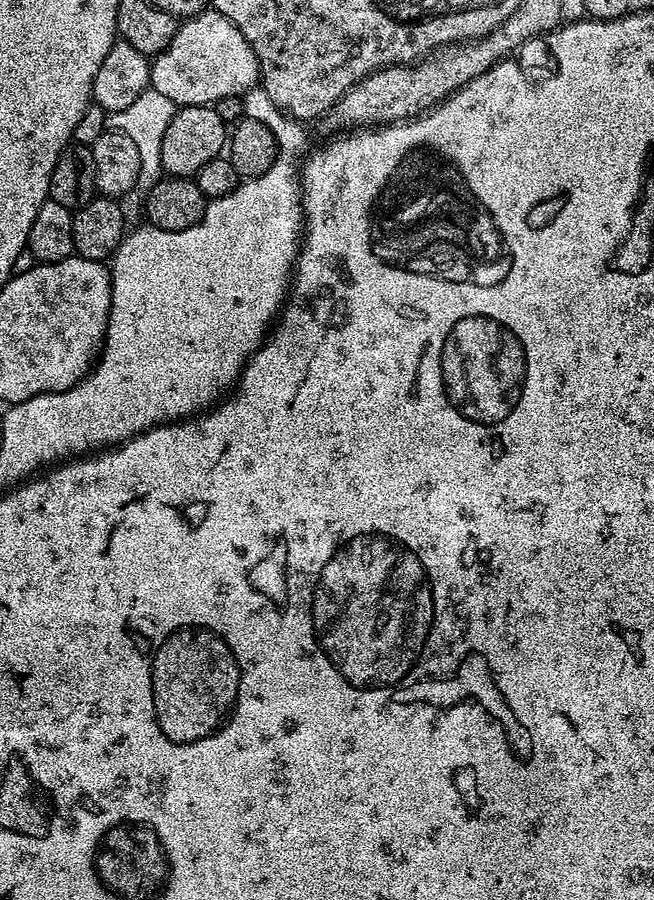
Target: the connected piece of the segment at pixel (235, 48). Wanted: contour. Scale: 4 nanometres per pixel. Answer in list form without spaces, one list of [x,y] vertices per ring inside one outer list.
[[[205,10],[196,16],[187,17],[177,27],[176,34],[166,50],[159,52],[151,63],[151,89],[168,98],[174,105],[189,108],[206,104],[216,106],[227,96],[241,96],[260,84],[260,63],[246,38],[226,17],[215,10]]]

